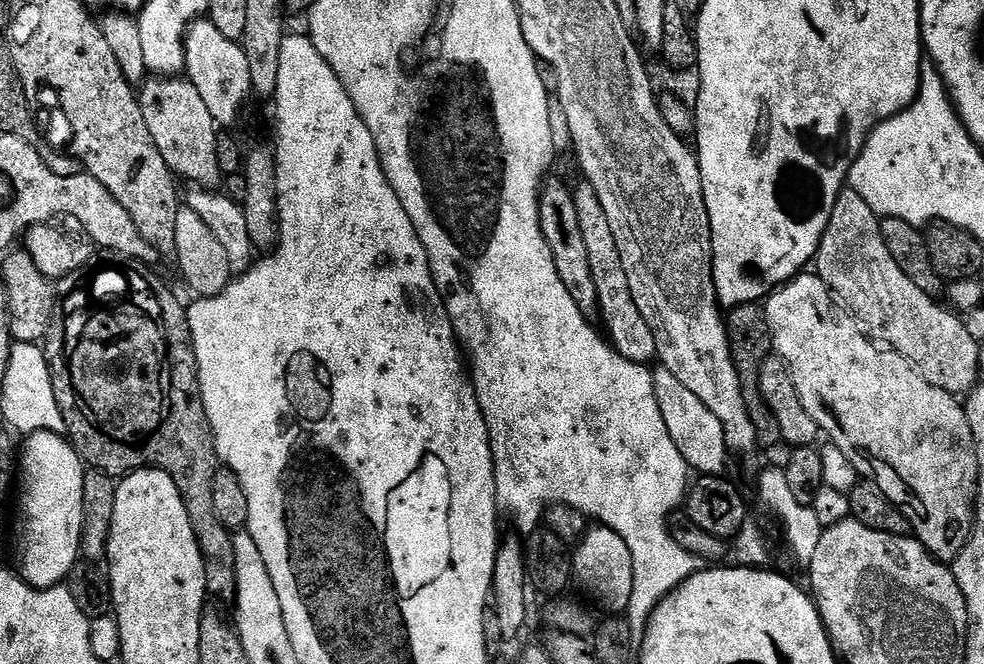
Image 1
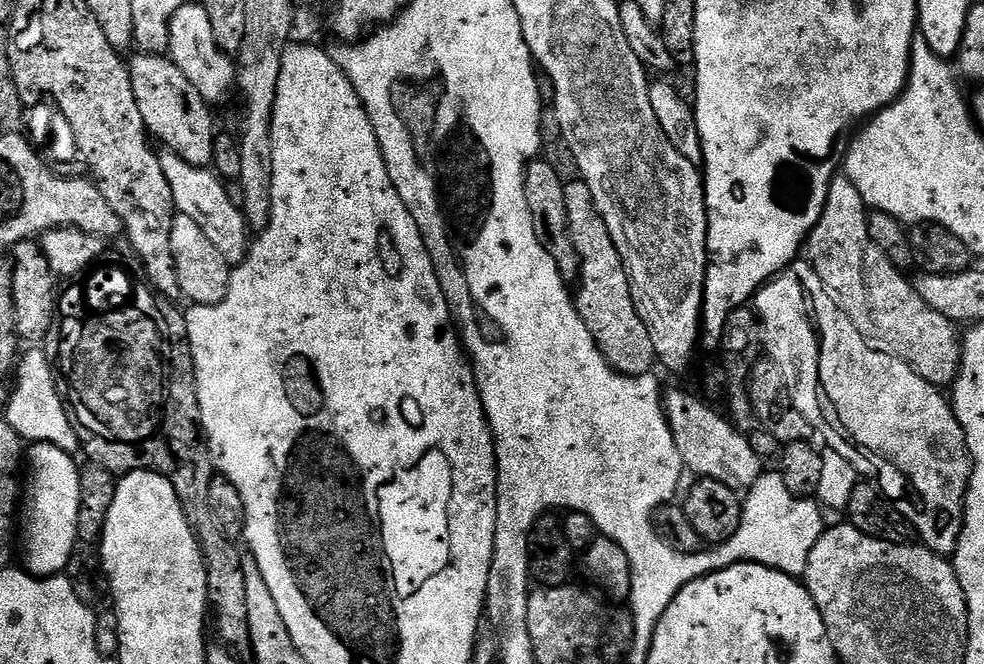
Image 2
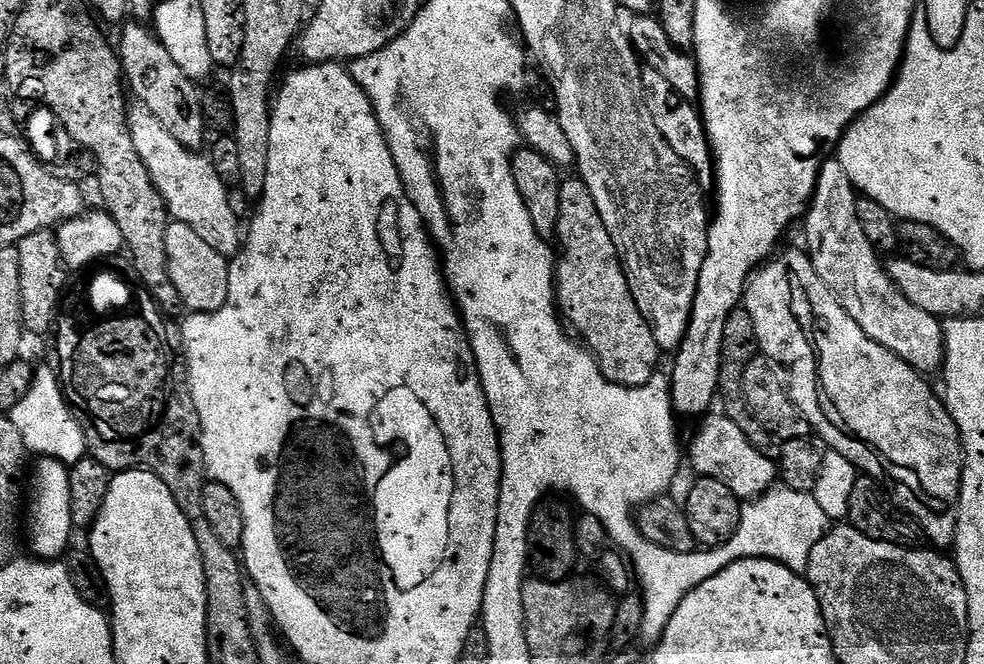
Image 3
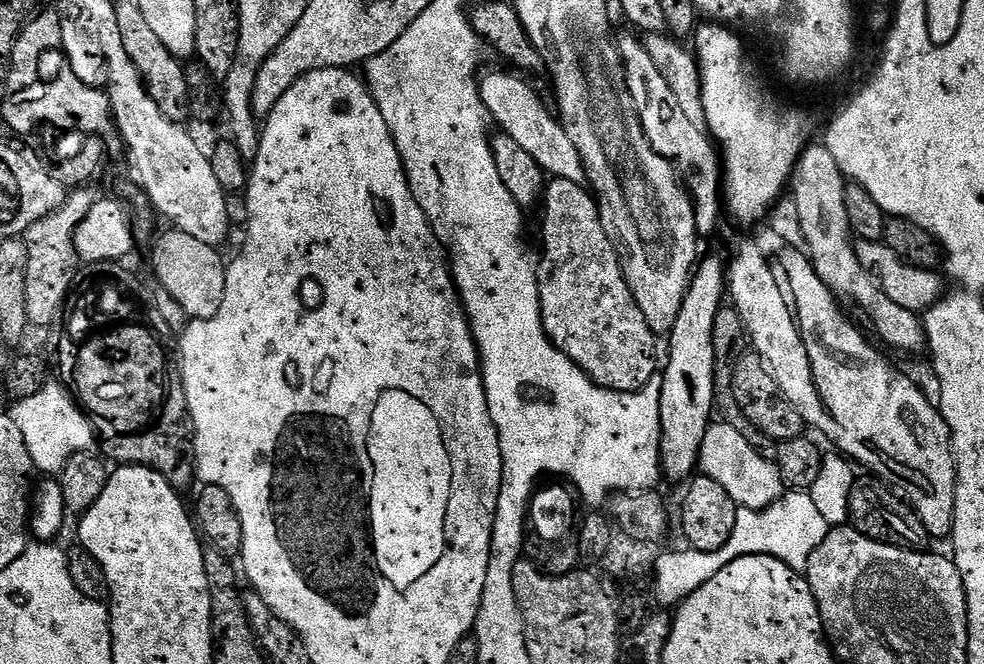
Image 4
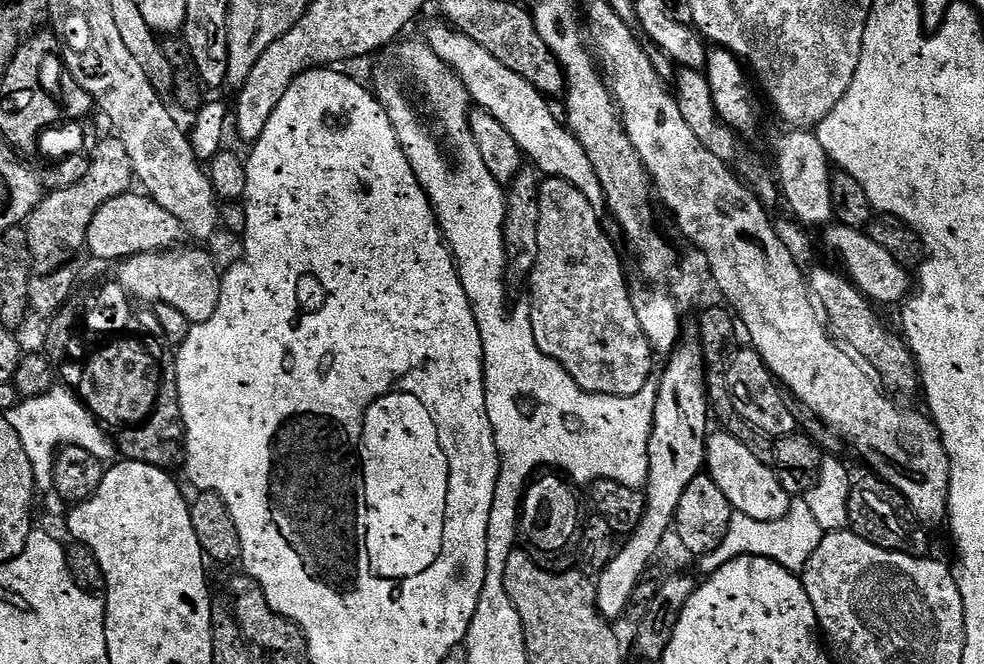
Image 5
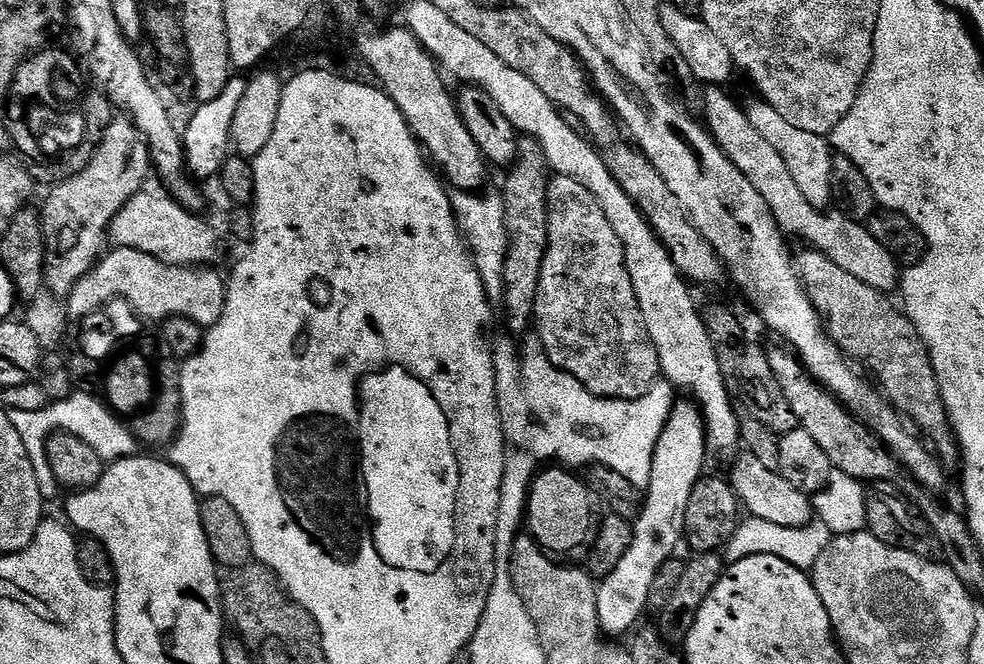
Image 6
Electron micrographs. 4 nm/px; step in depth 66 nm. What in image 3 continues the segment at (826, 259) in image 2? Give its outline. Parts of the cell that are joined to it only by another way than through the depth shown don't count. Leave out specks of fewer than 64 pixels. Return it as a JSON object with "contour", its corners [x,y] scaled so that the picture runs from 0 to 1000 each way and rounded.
{"contour":[[[841,238],[833,248],[833,267],[825,304],[816,327],[817,361],[821,387],[825,392],[831,419],[848,443],[850,453],[876,491],[876,497],[892,521],[900,521],[917,545],[936,563],[954,562],[959,545],[959,489],[941,467],[933,467],[917,443],[915,432],[902,417],[895,381],[887,373],[884,358],[876,348],[870,321],[872,291],[864,274],[853,239]]]}

